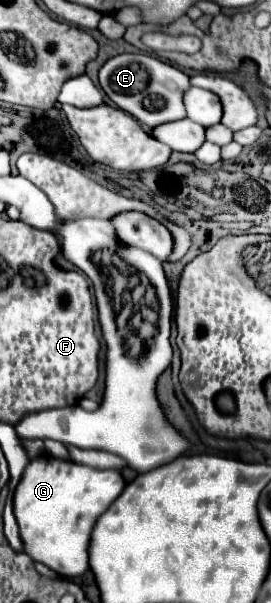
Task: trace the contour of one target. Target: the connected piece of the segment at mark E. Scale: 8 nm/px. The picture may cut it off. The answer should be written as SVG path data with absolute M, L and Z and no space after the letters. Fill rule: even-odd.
M123 53L123 55L111 57L99 71L99 83L101 83L101 89L107 93L107 97L117 107L121 107L123 111L133 115L139 123L143 123L151 129L161 123L179 121L179 119L187 117L187 111L183 105L183 95L191 87L189 75L185 75L177 67L173 67L157 57L151 57L147 53ZM151 97L161 97L163 107L145 105L145 99L151 99Z

